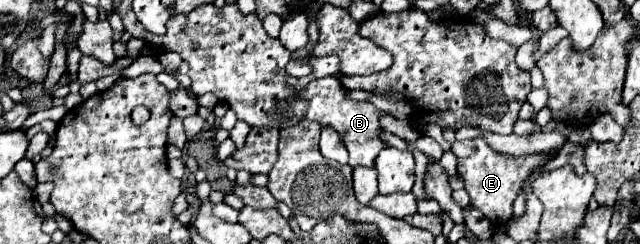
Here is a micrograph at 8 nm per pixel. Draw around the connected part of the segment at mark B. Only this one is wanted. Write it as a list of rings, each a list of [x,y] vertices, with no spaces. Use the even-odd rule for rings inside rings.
[[[326,76],[318,82],[310,82],[306,88],[298,92],[298,98],[308,102],[308,110],[304,114],[306,120],[318,122],[322,128],[330,126],[334,128],[340,138],[344,140],[344,146],[350,154],[350,166],[374,166],[374,160],[382,148],[388,148],[386,142],[380,140],[380,110],[370,102],[356,102],[348,98],[346,90],[340,88],[338,80],[334,76]]]

